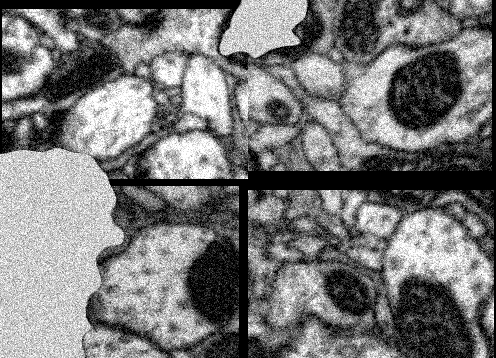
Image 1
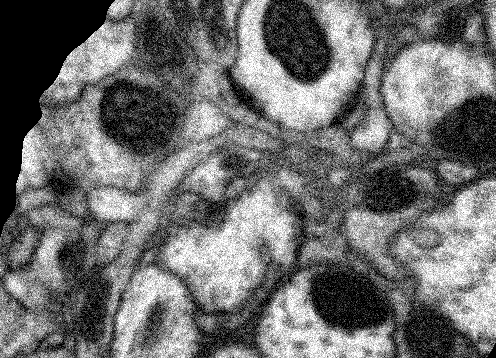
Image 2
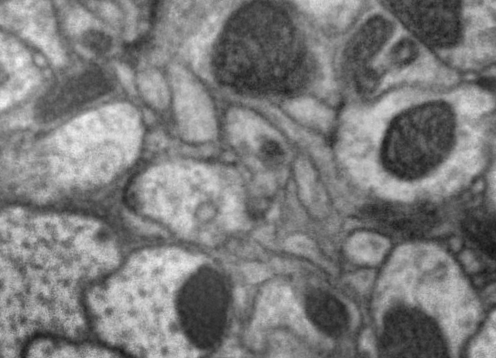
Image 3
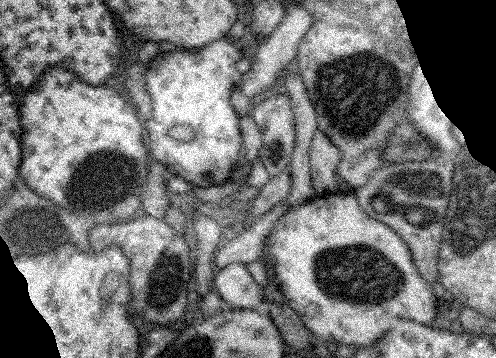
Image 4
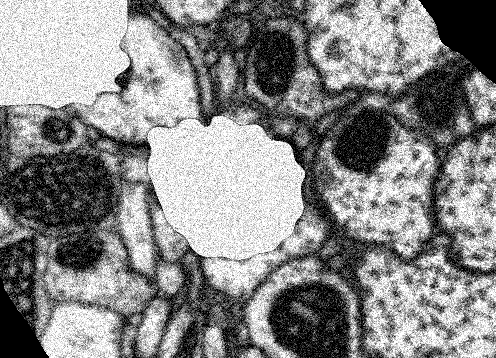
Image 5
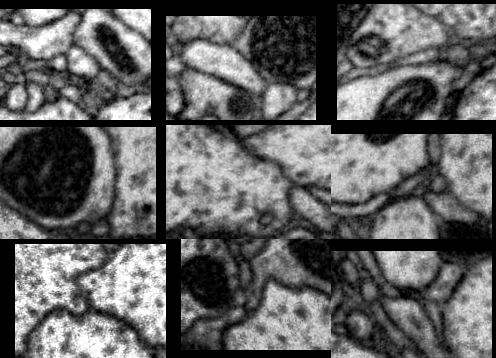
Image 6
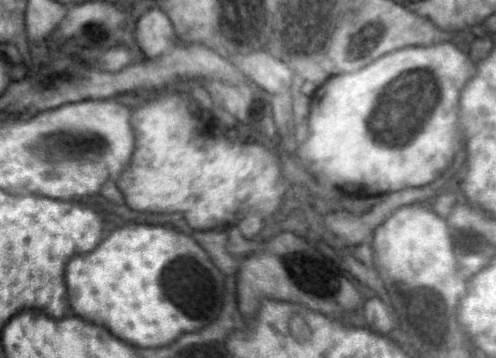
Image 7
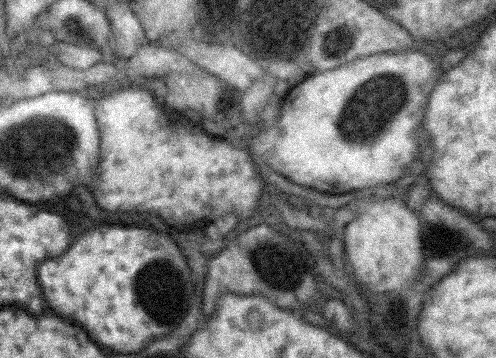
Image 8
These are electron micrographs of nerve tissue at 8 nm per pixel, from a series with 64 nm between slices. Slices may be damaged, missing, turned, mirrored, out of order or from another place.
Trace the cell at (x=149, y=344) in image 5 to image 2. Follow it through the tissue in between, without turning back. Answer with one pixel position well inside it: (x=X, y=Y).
(x=109, y=204)

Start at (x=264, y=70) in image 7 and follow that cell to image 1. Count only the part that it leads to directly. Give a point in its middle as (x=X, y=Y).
(x=324, y=78)

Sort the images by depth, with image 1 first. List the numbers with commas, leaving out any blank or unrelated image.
1, 3, 4, 2, 7, 8, 5, 6

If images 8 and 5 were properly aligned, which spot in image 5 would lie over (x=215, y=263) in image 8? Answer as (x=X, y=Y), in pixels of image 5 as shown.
(x=309, y=112)

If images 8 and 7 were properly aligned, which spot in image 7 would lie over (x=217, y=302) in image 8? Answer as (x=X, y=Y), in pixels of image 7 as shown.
(x=253, y=303)

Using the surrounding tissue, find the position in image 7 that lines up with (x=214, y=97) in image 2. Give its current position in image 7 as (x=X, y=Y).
(x=299, y=76)

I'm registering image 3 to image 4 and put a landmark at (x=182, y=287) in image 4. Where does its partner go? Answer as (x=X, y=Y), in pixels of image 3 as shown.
(x=336, y=294)

